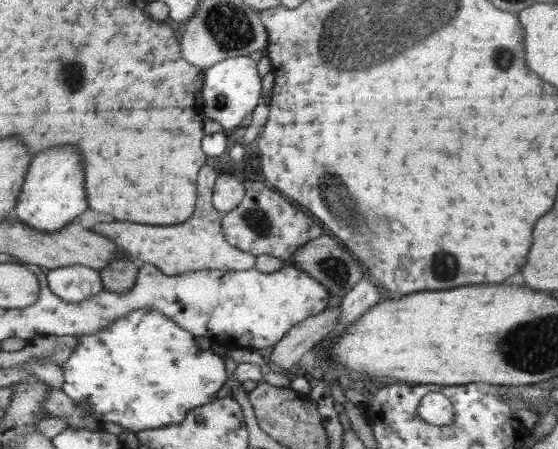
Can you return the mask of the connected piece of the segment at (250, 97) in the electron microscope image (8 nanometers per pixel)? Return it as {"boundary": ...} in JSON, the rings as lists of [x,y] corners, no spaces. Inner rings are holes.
{"boundary":[[[250,57],[228,58],[203,71],[202,98],[206,120],[218,122],[224,129],[240,127],[242,120],[253,112],[260,100],[262,79],[257,62]]]}

